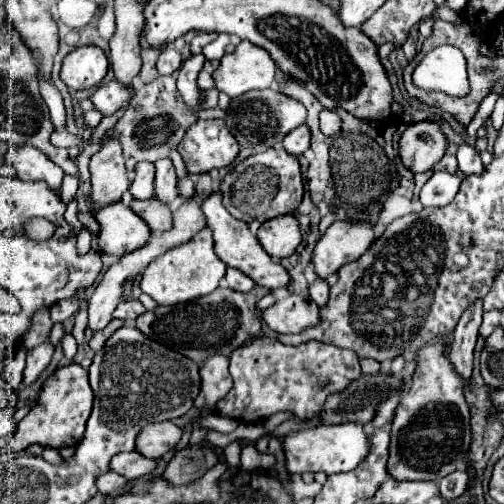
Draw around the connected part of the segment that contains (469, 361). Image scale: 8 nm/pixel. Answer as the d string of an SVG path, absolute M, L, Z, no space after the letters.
M473 302L473 306L469 306L469 310L465 310L465 314L461 316L461 320L453 332L449 360L453 362L455 370L465 380L469 380L471 372L473 372L473 348L475 348L475 342L479 336L481 316L483 316L481 302Z

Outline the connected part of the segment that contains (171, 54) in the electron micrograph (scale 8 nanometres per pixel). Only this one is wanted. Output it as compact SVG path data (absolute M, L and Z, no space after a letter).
M167 46L161 56L157 58L157 72L161 76L167 76L167 74L173 74L181 64L181 54L177 50L173 50L173 46Z

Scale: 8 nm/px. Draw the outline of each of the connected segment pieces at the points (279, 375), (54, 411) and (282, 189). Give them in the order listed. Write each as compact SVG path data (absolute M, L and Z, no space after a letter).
M253 338L247 342L247 346L239 346L237 350L233 350L229 372L233 376L233 388L225 394L225 398L217 402L215 410L237 422L257 424L259 420L265 420L281 410L291 410L297 418L315 418L329 394L343 390L349 382L361 376L361 366L353 350L341 350L325 342L309 340L299 346L285 346L277 338Z
M77 364L59 366L45 382L39 392L39 398L35 406L29 410L29 414L17 424L15 434L7 442L7 448L11 452L25 450L31 444L49 446L49 448L65 448L65 446L77 446L77 442L85 434L85 424L91 414L93 406L93 390L89 386L87 370L83 370Z
M265 150L261 154L253 154L239 162L231 172L225 174L221 180L219 192L223 196L223 206L239 220L253 224L265 222L281 214L291 214L301 198L303 198L303 180L299 162L295 156L287 154L285 150Z

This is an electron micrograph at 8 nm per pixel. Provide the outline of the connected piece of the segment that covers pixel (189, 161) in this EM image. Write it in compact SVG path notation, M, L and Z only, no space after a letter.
M197 120L177 146L189 174L203 174L211 168L229 166L239 144L223 120Z

